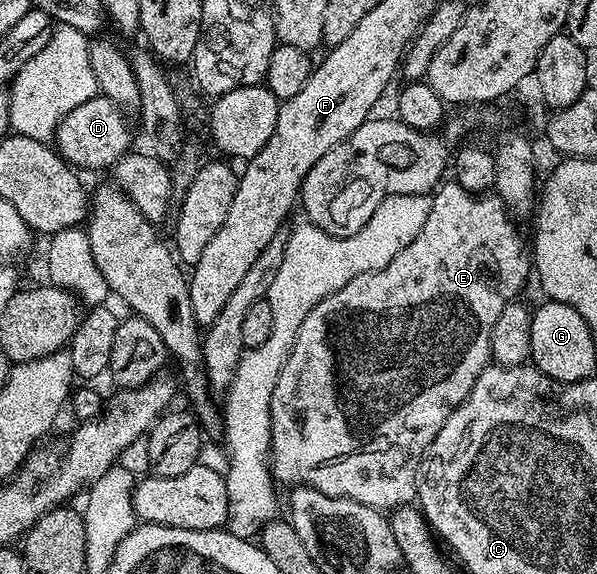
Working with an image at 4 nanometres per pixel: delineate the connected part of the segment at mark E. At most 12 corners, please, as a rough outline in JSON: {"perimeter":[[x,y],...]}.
{"perimeter":[[496,193],[307,312],[269,468],[372,510],[490,365],[531,254]]}

